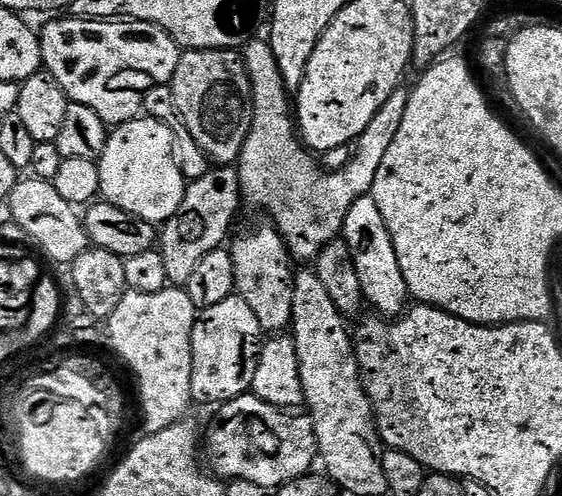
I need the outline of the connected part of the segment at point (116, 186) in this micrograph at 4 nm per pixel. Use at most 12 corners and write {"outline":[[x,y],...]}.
{"outline":[[139,115],[107,136],[101,196],[165,223],[188,184],[172,131]]}

